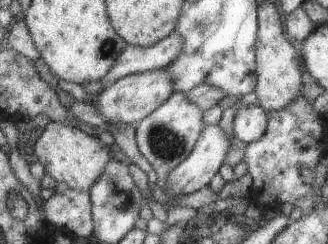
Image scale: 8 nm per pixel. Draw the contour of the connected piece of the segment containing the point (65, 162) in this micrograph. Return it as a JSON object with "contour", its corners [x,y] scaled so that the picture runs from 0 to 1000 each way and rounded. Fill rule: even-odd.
{"contour":[[[152,496],[101,594],[101,656],[134,680],[140,713],[171,746],[201,746],[213,775],[271,779],[338,652],[335,598],[311,594],[299,557],[268,553],[226,512]]]}

